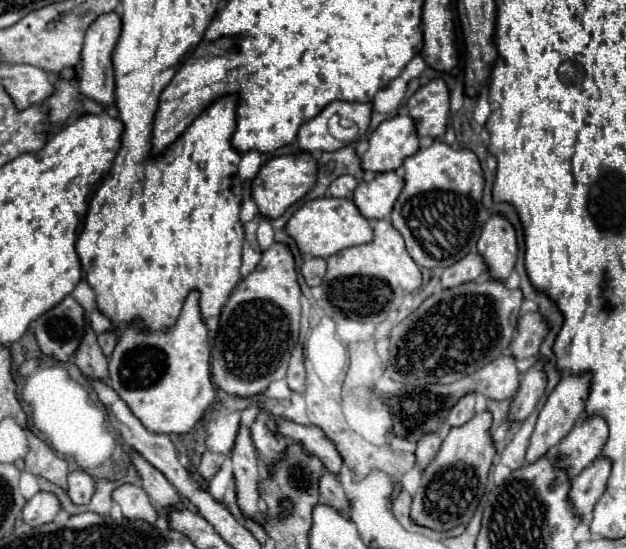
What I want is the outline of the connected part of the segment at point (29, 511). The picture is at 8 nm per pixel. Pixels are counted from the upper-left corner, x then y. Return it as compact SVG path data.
M39 491L31 501L27 501L23 509L23 521L31 527L51 523L61 511L59 499L49 491Z

